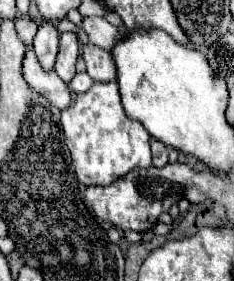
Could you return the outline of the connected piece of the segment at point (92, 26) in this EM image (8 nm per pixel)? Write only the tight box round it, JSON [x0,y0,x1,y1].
[84,18,126,50]

